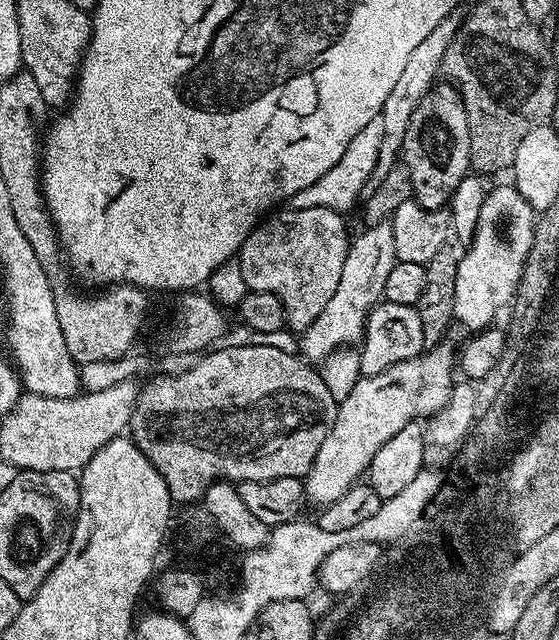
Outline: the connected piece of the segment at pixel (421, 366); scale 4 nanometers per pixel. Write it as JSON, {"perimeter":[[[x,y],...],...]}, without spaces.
{"perimeter":[[[440,344],[428,349],[417,358],[410,358],[401,364],[393,364],[393,368],[385,372],[360,377],[353,392],[349,392],[349,396],[345,396],[339,402],[339,411],[333,428],[329,428],[329,436],[325,436],[325,444],[321,444],[321,449],[317,452],[317,460],[309,468],[305,479],[306,501],[310,505],[312,502],[315,508],[322,508],[333,504],[333,500],[345,496],[345,492],[349,492],[349,488],[366,475],[373,456],[377,456],[377,452],[381,449],[381,444],[389,444],[389,440],[393,440],[393,436],[397,436],[397,432],[401,432],[405,424],[426,420],[445,405],[453,387],[451,373],[456,373],[456,370],[456,351],[454,349],[451,351],[447,344]]]}

